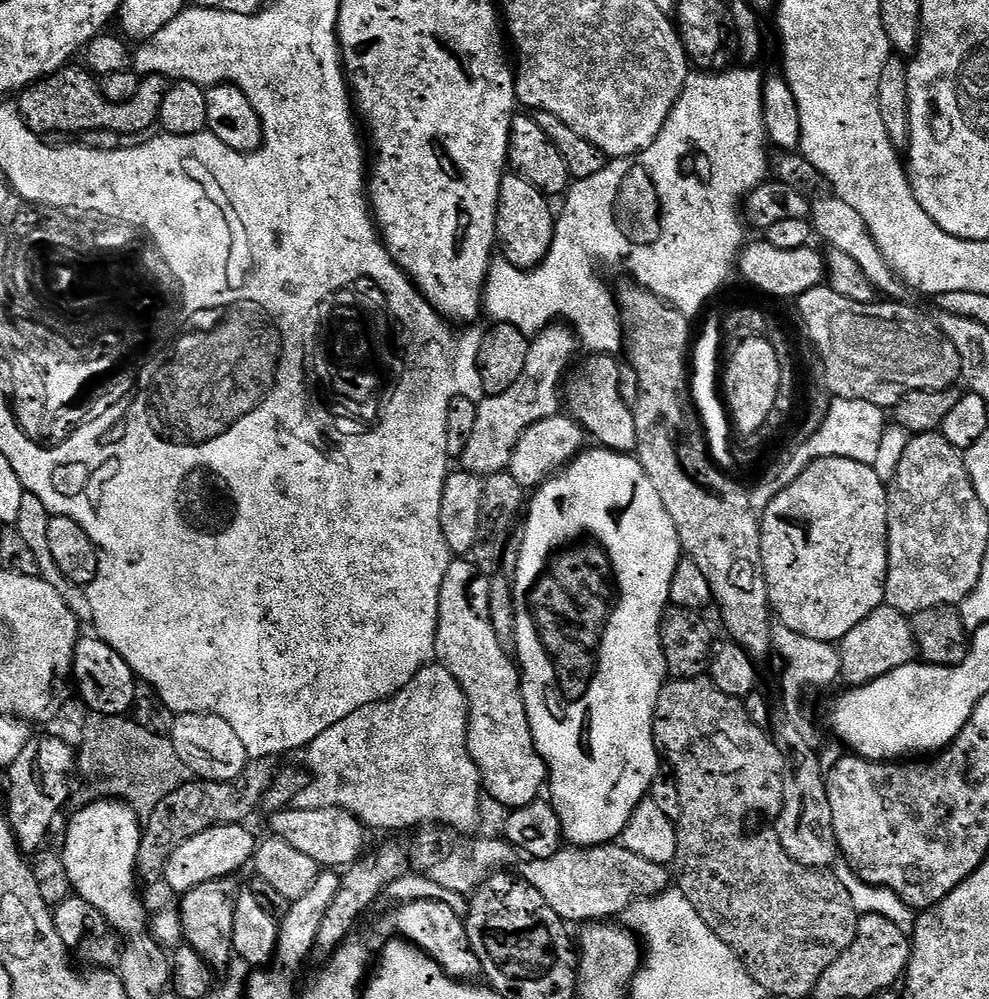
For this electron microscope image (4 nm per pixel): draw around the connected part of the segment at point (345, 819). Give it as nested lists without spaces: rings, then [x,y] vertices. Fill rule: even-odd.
[[[295,806],[281,808],[271,813],[271,835],[277,840],[294,846],[302,854],[307,854],[318,862],[324,870],[344,870],[349,864],[355,864],[365,855],[364,835],[366,829],[360,819],[341,808],[326,810],[302,810]]]

